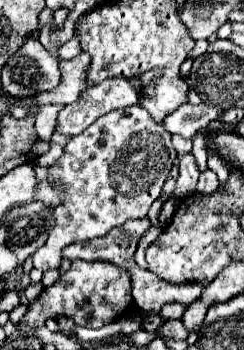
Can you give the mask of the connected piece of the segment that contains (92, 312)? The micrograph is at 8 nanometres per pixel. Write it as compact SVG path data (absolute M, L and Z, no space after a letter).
M75 260L71 264L71 268L67 272L63 272L59 282L45 288L41 292L41 296L29 304L29 310L19 324L19 330L39 328L45 324L47 318L55 318L59 314L73 318L79 326L101 328L101 326L113 322L123 310L127 310L131 302L133 302L131 278L127 272L123 272L121 268L117 268L109 262Z

